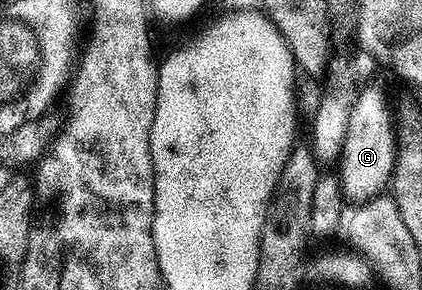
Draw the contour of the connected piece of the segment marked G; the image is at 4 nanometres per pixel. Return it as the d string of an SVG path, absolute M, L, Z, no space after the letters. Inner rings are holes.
M368 86L351 103L348 111L346 140L338 163L340 193L349 203L361 204L379 198L389 189L395 167L396 133L394 122L383 94Z

